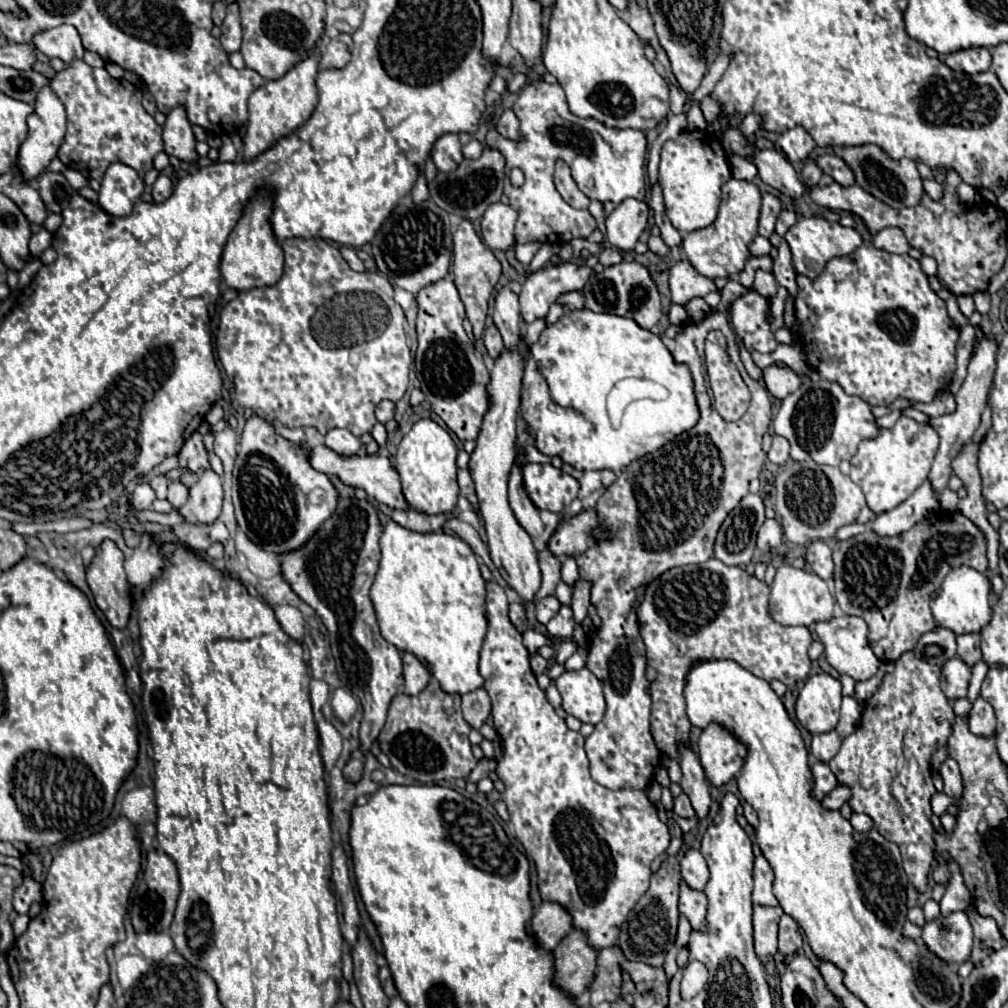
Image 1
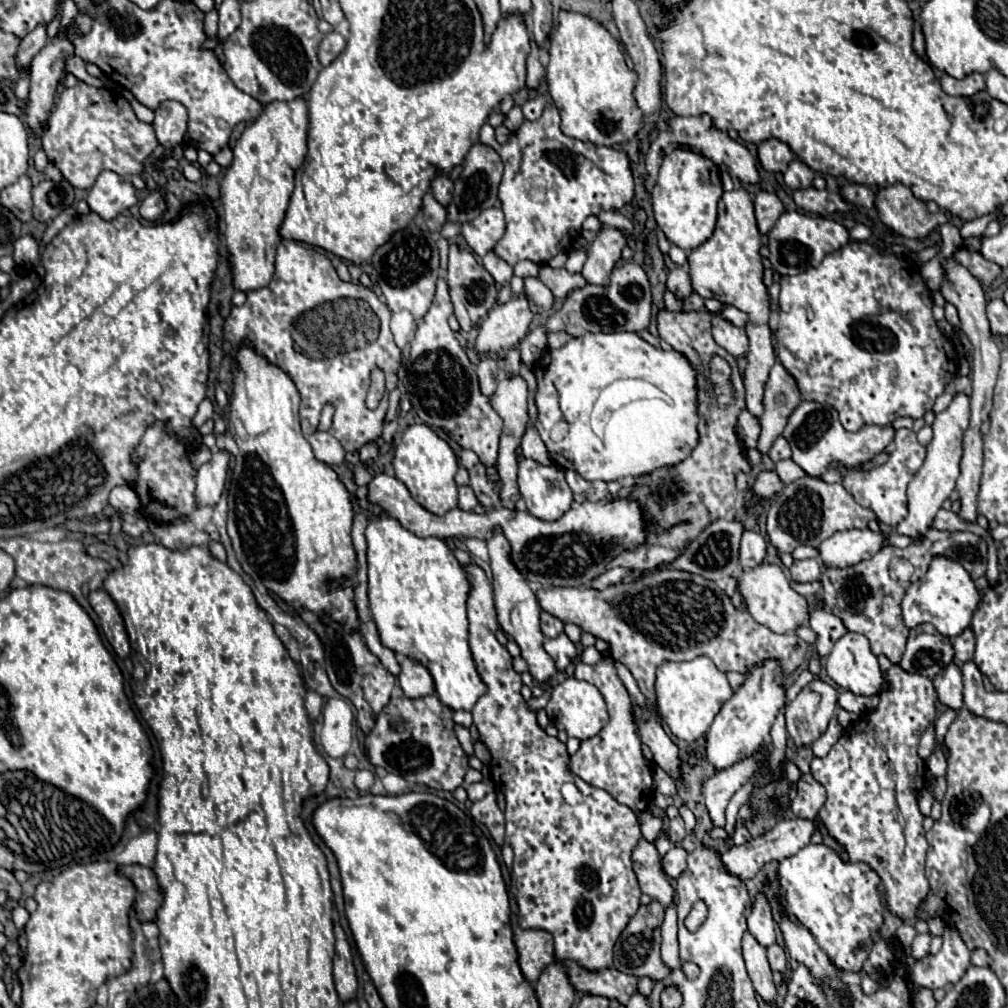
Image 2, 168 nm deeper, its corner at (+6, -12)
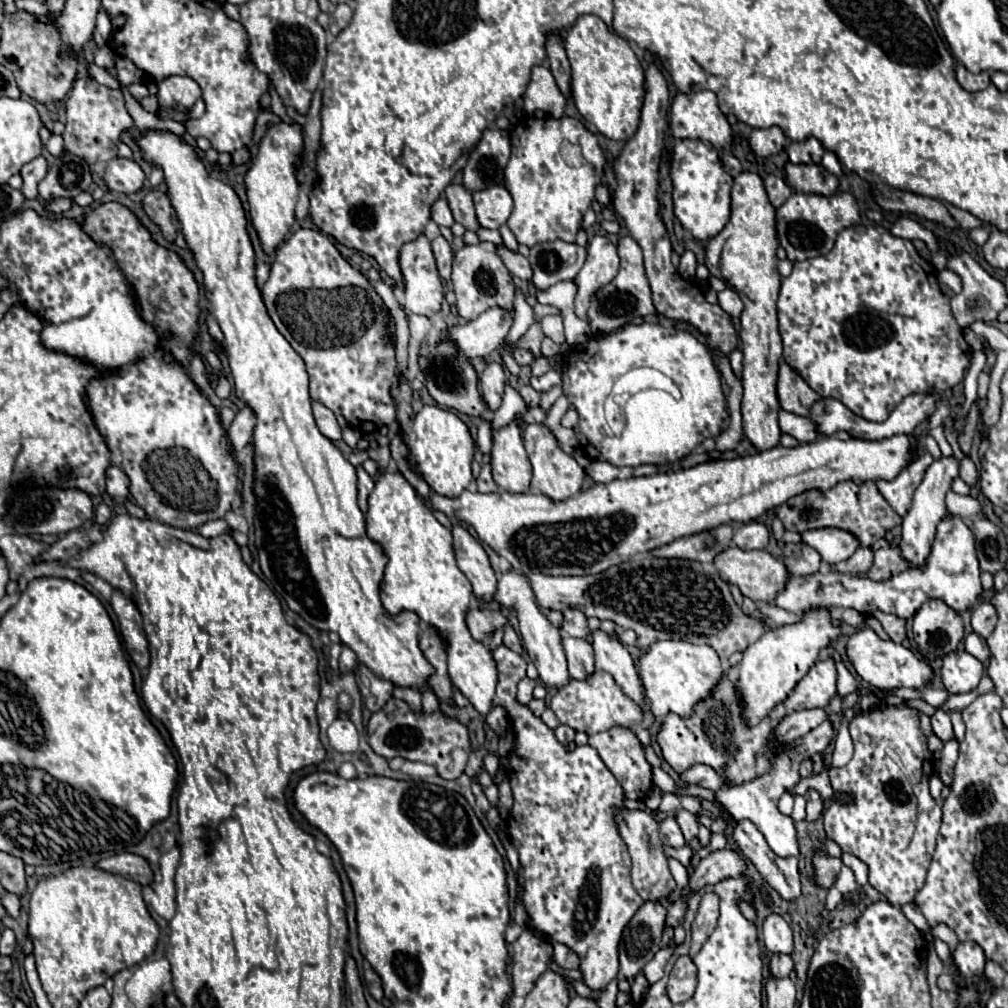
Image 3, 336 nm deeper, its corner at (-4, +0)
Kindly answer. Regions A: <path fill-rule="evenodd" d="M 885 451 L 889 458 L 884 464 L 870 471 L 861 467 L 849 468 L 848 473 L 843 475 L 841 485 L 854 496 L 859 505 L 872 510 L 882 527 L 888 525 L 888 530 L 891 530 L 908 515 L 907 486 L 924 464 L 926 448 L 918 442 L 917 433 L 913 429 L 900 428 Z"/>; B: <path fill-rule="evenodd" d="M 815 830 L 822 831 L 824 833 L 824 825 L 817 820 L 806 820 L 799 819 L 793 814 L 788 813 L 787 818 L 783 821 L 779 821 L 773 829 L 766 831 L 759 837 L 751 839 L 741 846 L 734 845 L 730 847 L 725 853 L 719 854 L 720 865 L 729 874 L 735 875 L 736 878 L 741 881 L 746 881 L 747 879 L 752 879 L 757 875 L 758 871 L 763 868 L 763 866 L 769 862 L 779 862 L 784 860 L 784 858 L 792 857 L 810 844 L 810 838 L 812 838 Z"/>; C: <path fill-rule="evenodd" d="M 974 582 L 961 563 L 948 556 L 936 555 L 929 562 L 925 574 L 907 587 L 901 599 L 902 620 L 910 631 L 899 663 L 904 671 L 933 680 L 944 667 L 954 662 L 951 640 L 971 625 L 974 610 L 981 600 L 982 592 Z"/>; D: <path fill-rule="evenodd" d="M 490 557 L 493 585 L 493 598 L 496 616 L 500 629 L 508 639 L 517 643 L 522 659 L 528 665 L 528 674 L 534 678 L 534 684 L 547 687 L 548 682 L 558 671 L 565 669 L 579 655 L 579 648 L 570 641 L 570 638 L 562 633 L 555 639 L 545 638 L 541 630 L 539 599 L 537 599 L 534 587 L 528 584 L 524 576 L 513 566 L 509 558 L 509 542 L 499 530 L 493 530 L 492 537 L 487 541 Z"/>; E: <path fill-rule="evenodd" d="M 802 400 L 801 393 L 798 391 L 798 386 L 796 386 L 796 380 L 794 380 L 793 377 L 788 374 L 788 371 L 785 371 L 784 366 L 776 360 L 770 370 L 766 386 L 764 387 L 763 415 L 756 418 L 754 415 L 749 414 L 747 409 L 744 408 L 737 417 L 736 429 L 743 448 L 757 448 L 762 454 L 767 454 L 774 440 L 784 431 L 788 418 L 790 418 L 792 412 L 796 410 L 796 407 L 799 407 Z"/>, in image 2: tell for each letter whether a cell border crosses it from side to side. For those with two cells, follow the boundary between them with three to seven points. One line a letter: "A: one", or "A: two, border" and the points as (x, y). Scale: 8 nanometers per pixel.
A: one
B: one
C: two, border (909, 630), (919, 622), (929, 622), (941, 634), (951, 639)
D: two, border (545, 638), (542, 641), (542, 646), (552, 659), (557, 670)
E: two, border (759, 418), (760, 432), (757, 438), (757, 447)

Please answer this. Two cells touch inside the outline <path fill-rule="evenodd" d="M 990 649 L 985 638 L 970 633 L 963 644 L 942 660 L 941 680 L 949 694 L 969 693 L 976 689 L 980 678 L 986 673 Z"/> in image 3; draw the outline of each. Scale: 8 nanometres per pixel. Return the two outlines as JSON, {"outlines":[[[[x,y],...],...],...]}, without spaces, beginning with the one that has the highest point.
{"outlines":[[[[972,632],[965,639],[963,639],[963,646],[967,653],[976,657],[976,659],[981,661],[982,664],[986,665],[987,662],[989,662],[991,654],[985,638]]],[[[963,644],[945,655],[941,668],[943,687],[949,694],[969,693],[986,673],[986,665],[967,653]]]]}

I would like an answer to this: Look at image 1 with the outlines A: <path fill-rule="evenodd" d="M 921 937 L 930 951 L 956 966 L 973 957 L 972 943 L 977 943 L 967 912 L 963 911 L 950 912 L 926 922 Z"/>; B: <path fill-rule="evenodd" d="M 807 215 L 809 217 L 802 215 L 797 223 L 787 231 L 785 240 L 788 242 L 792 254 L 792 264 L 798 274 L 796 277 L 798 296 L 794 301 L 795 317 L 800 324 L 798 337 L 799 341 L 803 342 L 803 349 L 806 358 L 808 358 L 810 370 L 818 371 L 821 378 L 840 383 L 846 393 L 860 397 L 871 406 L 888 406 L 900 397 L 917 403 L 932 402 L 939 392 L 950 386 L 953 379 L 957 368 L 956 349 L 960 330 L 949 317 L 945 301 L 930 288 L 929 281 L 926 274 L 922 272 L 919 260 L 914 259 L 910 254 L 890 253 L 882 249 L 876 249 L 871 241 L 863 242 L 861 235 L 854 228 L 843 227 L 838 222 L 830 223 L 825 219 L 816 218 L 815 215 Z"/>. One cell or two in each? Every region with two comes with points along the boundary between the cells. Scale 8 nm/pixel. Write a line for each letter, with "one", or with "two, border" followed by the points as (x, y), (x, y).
A: one
B: two, border (863, 243), (849, 254), (832, 258), (813, 279), (803, 274), (798, 275)

